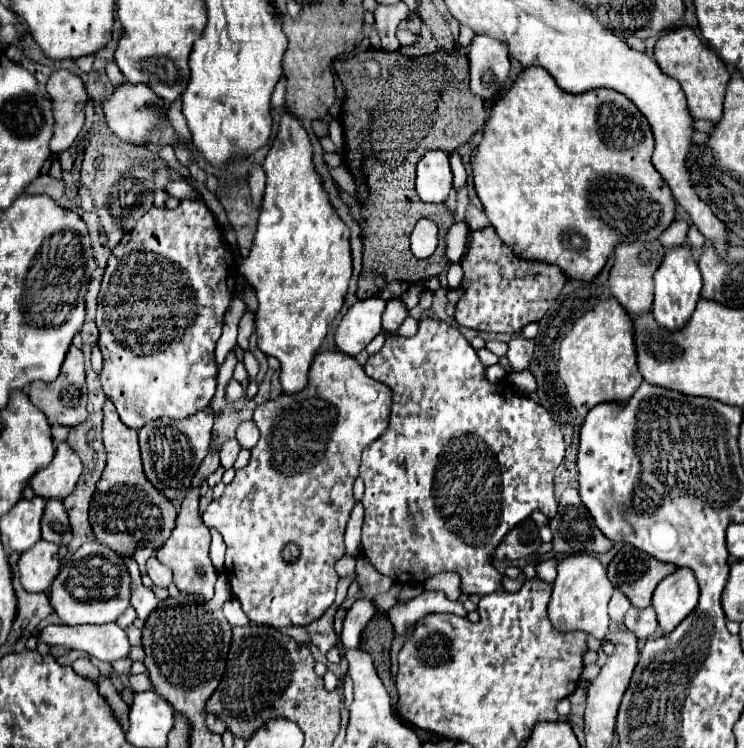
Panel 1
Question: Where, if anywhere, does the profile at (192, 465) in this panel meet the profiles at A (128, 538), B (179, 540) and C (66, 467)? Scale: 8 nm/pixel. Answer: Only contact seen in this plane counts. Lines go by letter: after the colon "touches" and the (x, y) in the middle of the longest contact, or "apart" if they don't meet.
A: touches (146, 475)
B: touches (199, 466)
C: apart

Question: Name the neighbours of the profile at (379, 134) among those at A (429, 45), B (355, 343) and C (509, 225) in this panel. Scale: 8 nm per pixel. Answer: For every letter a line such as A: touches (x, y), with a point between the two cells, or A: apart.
A: touches (419, 55)
B: touches (366, 297)
C: touches (485, 119)

